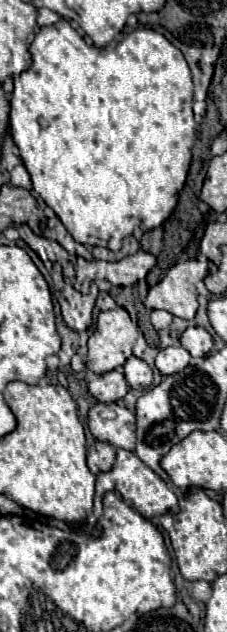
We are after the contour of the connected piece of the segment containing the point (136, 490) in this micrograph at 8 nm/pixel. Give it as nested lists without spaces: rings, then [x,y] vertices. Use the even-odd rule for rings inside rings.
[[[118,450],[116,454],[116,462],[112,466],[110,472],[104,472],[96,478],[95,496],[93,512],[88,518],[84,519],[80,524],[94,525],[98,518],[103,514],[102,498],[107,490],[118,490],[120,496],[124,498],[124,502],[128,502],[134,510],[138,510],[144,518],[154,518],[154,516],[162,516],[162,514],[176,514],[178,508],[178,498],[176,494],[168,488],[168,484],[154,474],[134,452],[130,450]]]

